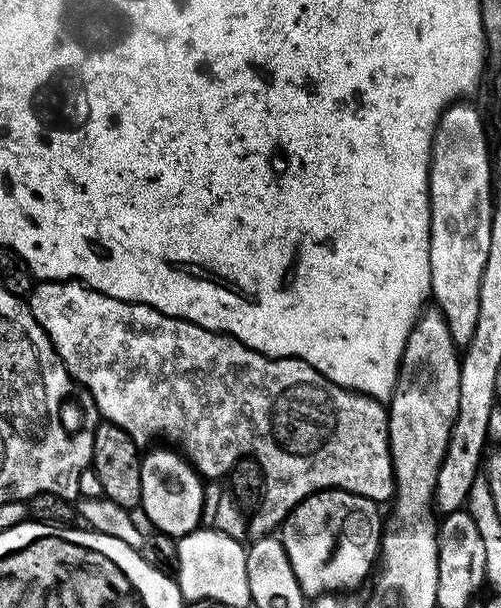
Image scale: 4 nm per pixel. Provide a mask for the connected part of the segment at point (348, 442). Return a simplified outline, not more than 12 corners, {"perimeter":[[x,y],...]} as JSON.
{"perimeter":[[80,281],[29,312],[102,420],[206,480],[250,540],[316,491],[395,494],[384,402]]}

